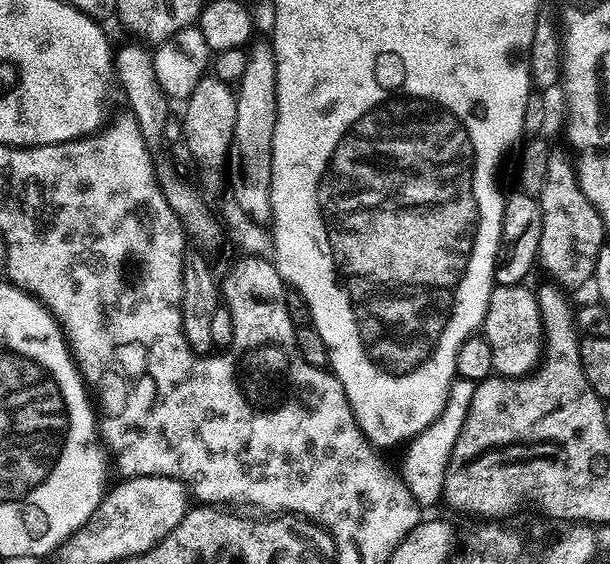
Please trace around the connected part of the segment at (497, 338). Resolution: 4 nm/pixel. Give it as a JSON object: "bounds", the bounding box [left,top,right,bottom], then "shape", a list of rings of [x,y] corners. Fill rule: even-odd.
{"bounds":[481,284,543,377],"shape":[[[526,284],[495,285],[489,295],[489,307],[481,326],[481,335],[493,351],[493,370],[501,377],[523,377],[534,370],[543,356],[543,320],[539,314],[539,298],[527,290]]]}

